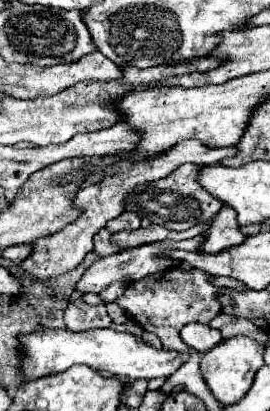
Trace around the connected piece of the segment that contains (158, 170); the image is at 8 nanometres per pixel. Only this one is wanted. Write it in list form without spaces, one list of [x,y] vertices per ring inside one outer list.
[[[185,141],[179,143],[177,147],[173,147],[173,151],[167,151],[165,155],[161,155],[161,159],[145,159],[145,161],[121,161],[113,167],[107,167],[105,177],[102,181],[91,183],[87,187],[83,187],[77,197],[73,199],[73,207],[79,211],[79,217],[65,225],[61,231],[41,237],[37,239],[37,243],[33,243],[33,253],[23,259],[19,263],[19,267],[33,279],[37,281],[47,281],[51,277],[59,277],[63,273],[69,273],[71,269],[75,269],[83,257],[93,249],[93,235],[105,227],[105,223],[109,219],[115,219],[119,213],[123,213],[123,197],[139,183],[149,183],[149,181],[157,181],[163,179],[165,175],[169,175],[171,171],[175,171],[179,165],[183,163],[195,163],[195,165],[217,165],[223,157],[233,157],[235,155],[235,147],[223,147],[223,149],[213,149],[207,147],[203,143],[197,141]]]

